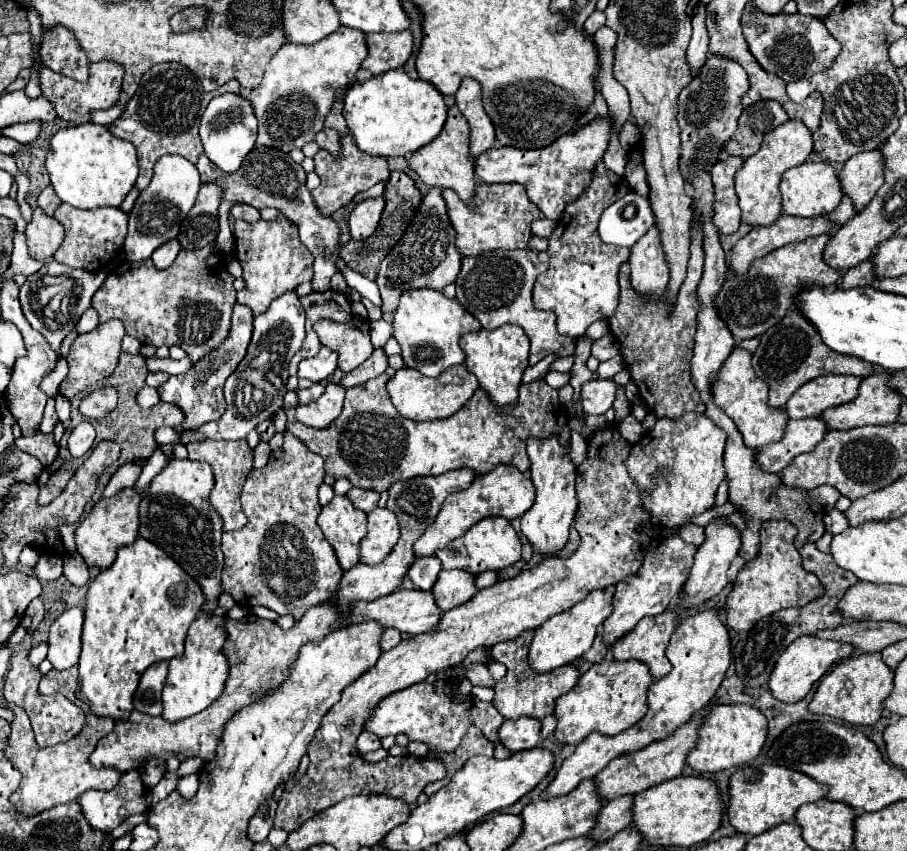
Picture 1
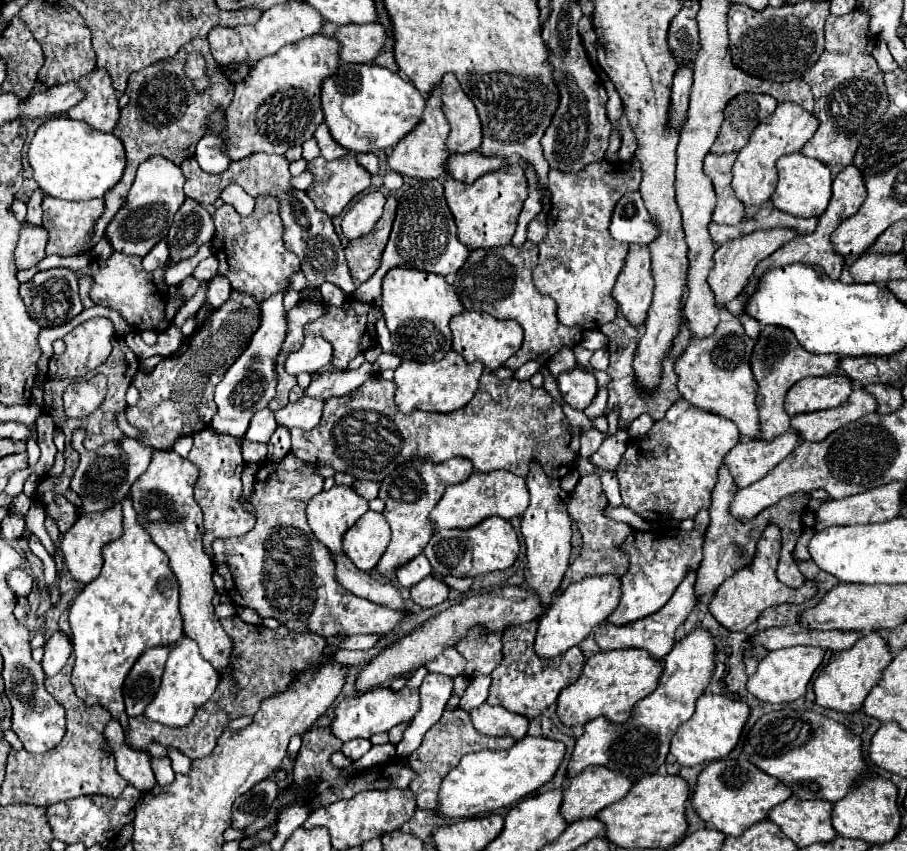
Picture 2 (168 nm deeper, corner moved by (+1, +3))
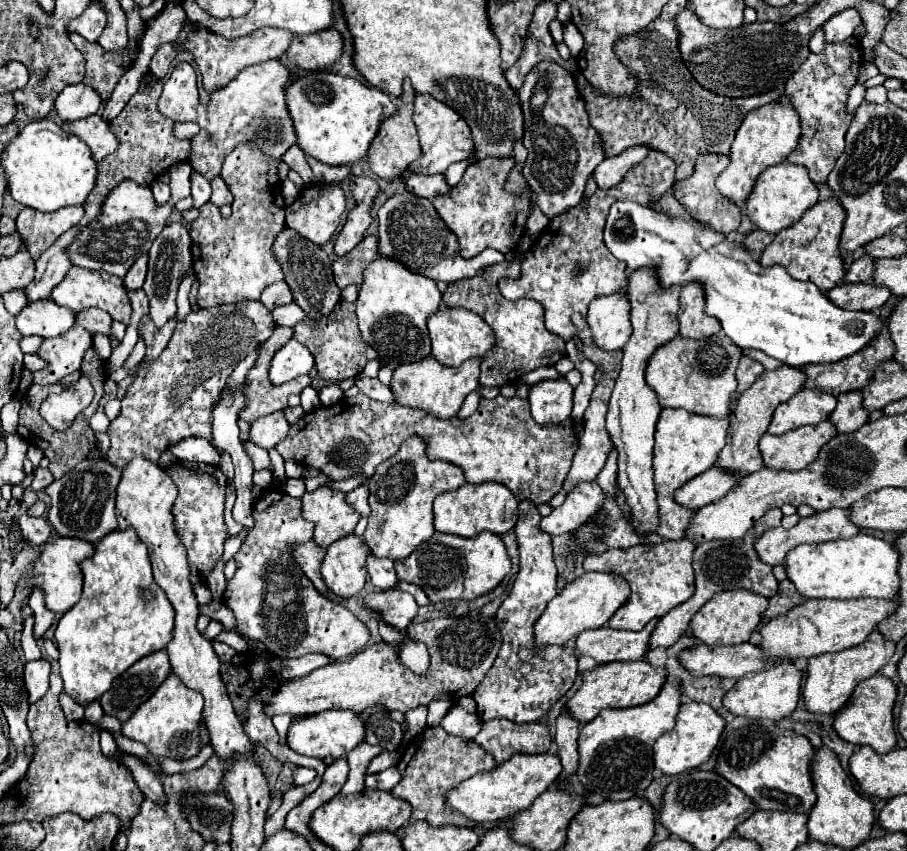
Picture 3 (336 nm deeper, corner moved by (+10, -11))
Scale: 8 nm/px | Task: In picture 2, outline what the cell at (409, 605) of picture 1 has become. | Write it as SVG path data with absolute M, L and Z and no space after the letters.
M287 454L277 464L261 464L251 492L251 504L257 510L253 530L237 538L213 542L213 562L219 574L225 578L225 592L231 596L235 606L253 608L261 618L275 618L281 626L293 632L313 632L323 638L335 638L339 634L387 634L405 618L405 614L393 612L391 608L381 608L379 604L371 604L369 600L361 600L359 596L345 592L345 588L341 588L341 584L337 584L333 578L333 560L329 560L327 546L315 538L307 524L307 502L321 490L323 478L315 474L315 466L297 460L293 454Z

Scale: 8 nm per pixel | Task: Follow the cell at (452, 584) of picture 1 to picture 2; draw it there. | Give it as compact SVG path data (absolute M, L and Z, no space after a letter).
M427 576L419 584L411 586L411 600L421 608L433 608L445 602L447 596L449 596L449 588L443 582L435 580L433 576Z

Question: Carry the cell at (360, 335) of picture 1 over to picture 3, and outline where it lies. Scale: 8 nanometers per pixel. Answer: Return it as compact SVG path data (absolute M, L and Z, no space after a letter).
M338 302L332 314L320 320L302 320L294 326L294 338L304 344L316 358L318 376L328 382L340 382L344 378L358 376L370 358L378 358L376 352L362 340L360 328L356 326L356 308L348 302Z

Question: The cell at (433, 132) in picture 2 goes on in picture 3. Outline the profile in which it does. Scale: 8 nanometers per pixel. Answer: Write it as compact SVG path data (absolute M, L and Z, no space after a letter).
M408 78L404 80L404 94L400 96L400 104L398 104L398 114L386 118L380 126L378 136L374 138L370 152L368 152L368 162L374 174L378 174L382 180L386 182L394 182L394 180L404 180L410 174L410 164L420 158L420 142L418 142L418 130L416 124L412 122L412 102L416 98L416 90L412 88L412 84L408 82Z

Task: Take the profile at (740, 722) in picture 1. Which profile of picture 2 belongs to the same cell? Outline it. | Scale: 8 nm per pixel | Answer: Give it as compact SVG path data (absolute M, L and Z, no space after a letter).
M705 692L699 696L695 704L695 714L687 722L683 722L673 734L669 750L683 766L697 766L697 764L719 760L735 748L747 718L749 718L749 706L745 702L737 702L727 696Z

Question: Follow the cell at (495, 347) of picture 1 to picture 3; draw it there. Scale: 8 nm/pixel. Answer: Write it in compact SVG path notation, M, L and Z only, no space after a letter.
M442 306L438 314L428 318L428 330L432 340L432 356L444 366L462 366L468 358L484 358L494 348L492 328L474 312L464 308Z

